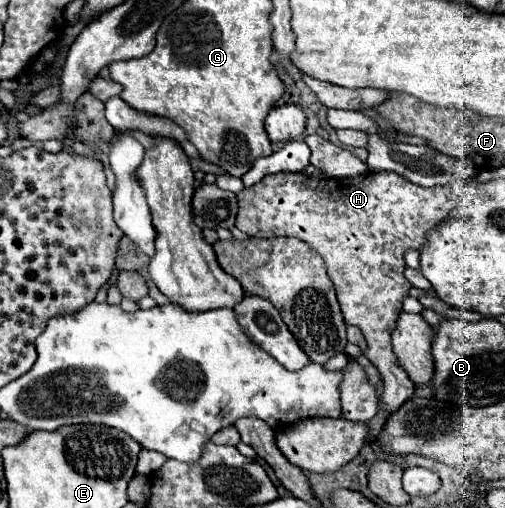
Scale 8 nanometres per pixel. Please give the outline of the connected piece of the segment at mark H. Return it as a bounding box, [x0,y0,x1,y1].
[236,171,456,413]

